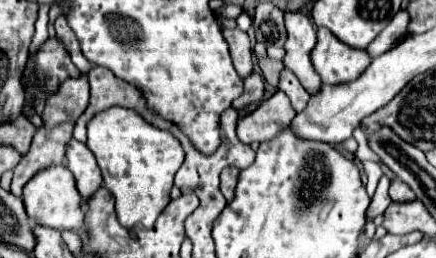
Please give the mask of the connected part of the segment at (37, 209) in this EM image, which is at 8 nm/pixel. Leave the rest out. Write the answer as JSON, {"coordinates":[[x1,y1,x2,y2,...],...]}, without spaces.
{"coordinates":[[49,166,45,172,41,172,41,176,33,176,33,180,29,180,23,188,23,204,27,216,33,218,35,224,57,230,79,230,83,226,81,194,75,186,73,174,65,166]]}

